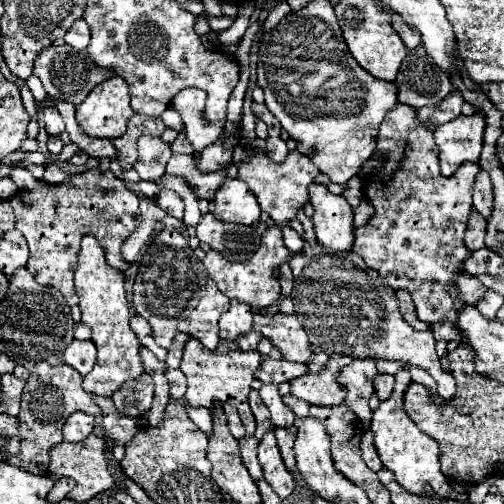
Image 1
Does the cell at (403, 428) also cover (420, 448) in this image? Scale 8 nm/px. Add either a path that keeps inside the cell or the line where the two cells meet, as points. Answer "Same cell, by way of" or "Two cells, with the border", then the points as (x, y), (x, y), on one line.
Same cell, by way of (409, 438)

